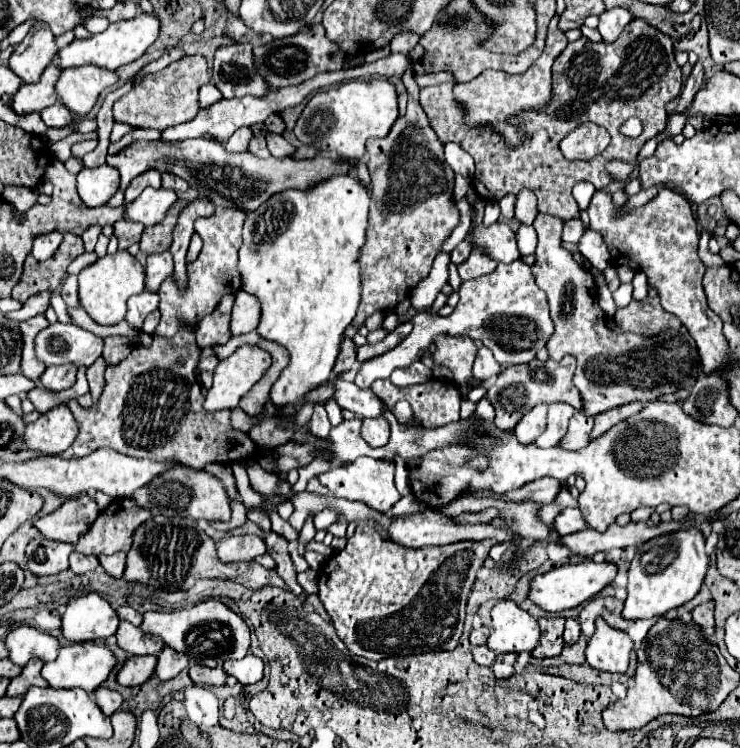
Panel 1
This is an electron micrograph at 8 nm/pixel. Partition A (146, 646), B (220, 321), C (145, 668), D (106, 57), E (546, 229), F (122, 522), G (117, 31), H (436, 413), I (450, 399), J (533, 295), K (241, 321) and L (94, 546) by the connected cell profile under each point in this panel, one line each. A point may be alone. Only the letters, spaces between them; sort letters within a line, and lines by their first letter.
A
B
C
D G
E
F L
H I
J
K

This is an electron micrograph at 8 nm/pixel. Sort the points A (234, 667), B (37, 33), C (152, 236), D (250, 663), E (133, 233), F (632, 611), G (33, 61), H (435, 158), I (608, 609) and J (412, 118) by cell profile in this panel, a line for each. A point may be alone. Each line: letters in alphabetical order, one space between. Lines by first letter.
A D
B G
C
E
F
H J
I

